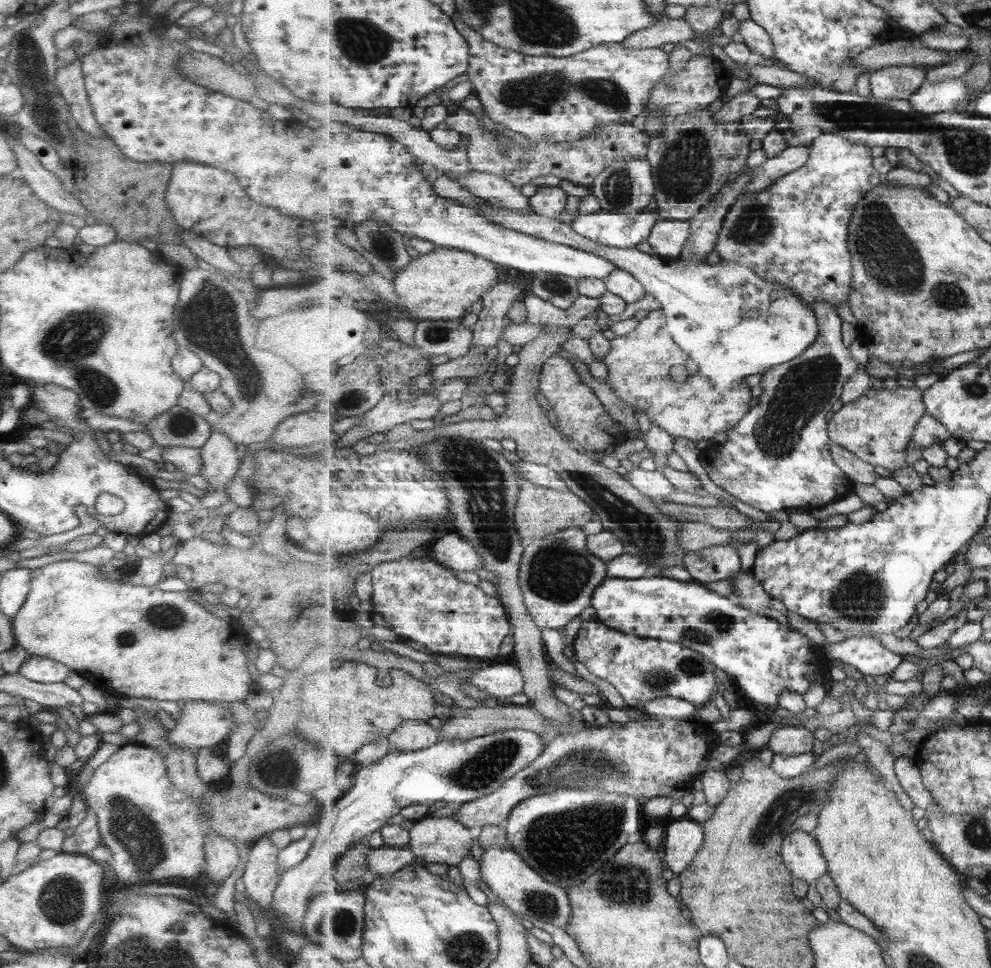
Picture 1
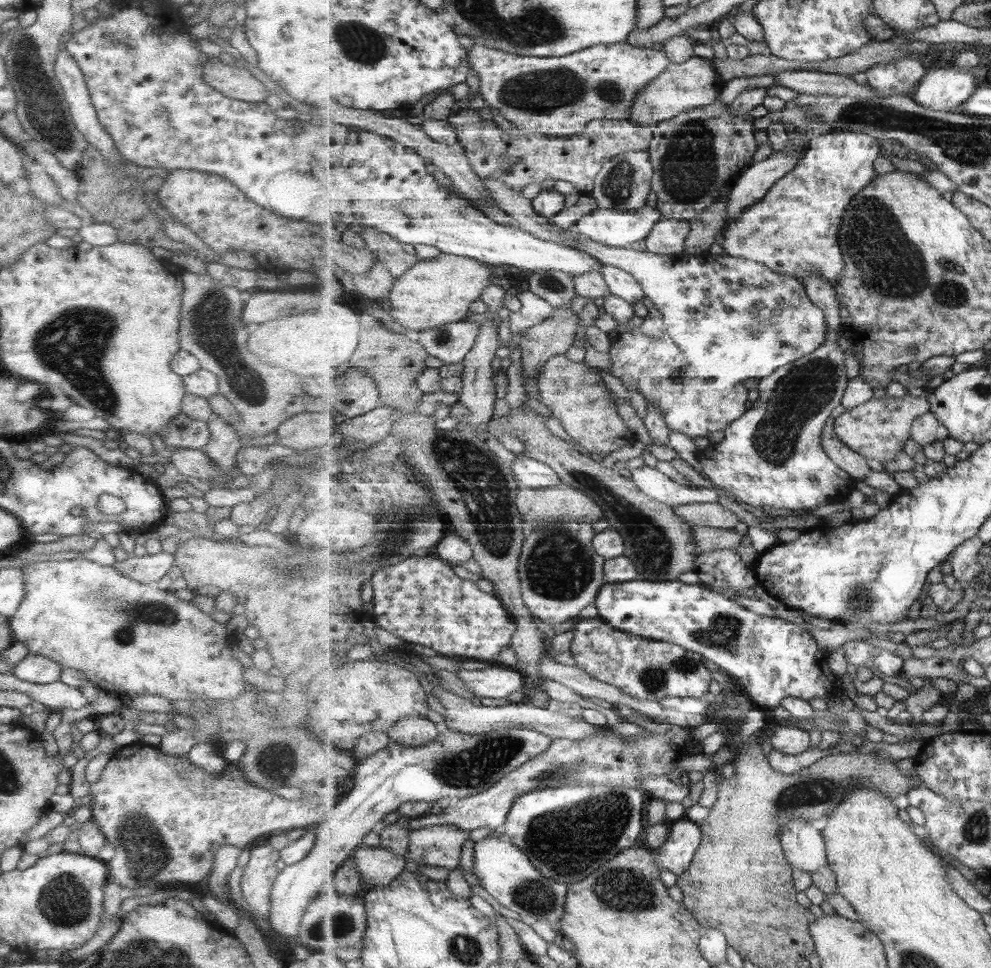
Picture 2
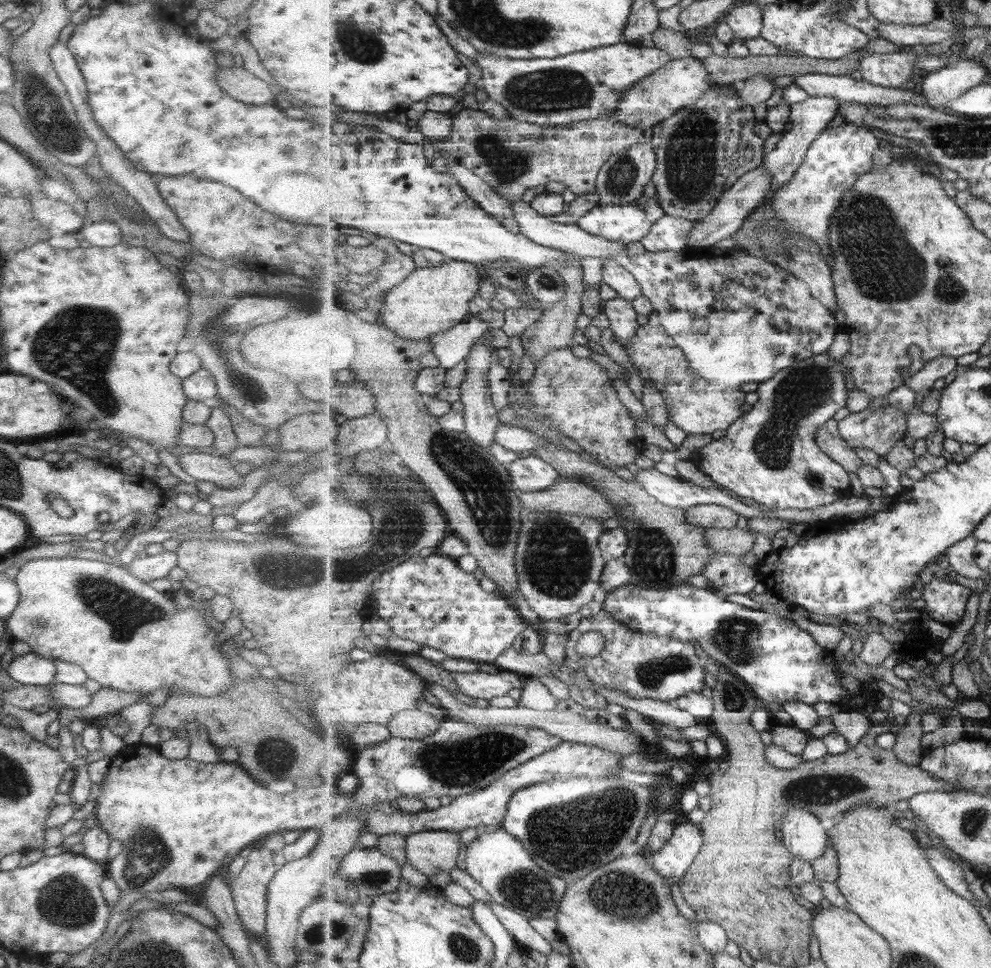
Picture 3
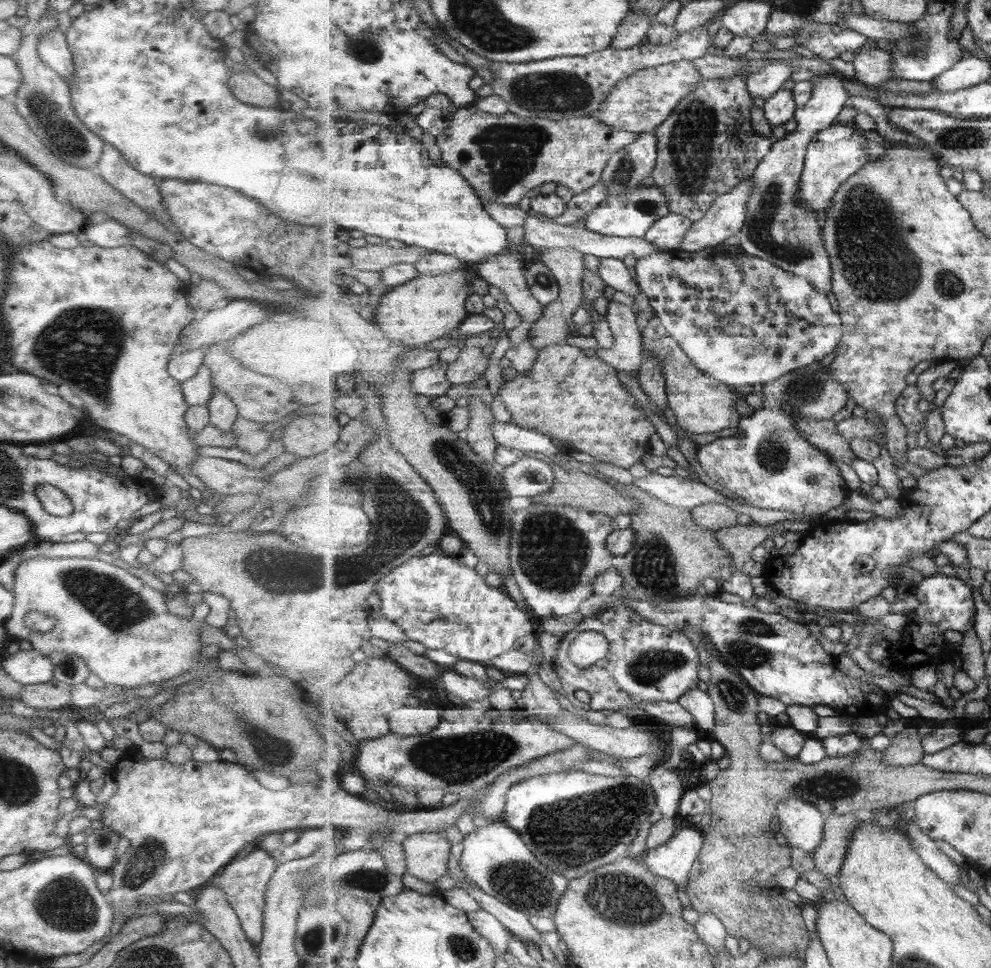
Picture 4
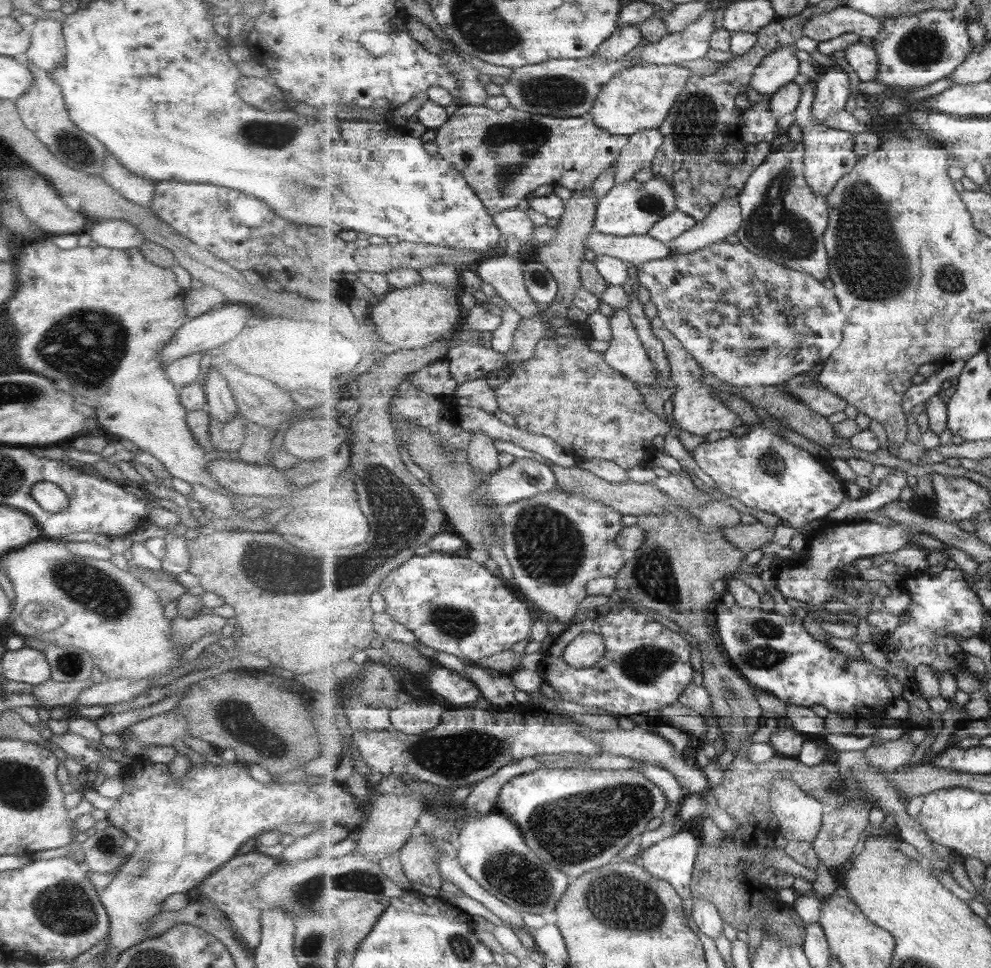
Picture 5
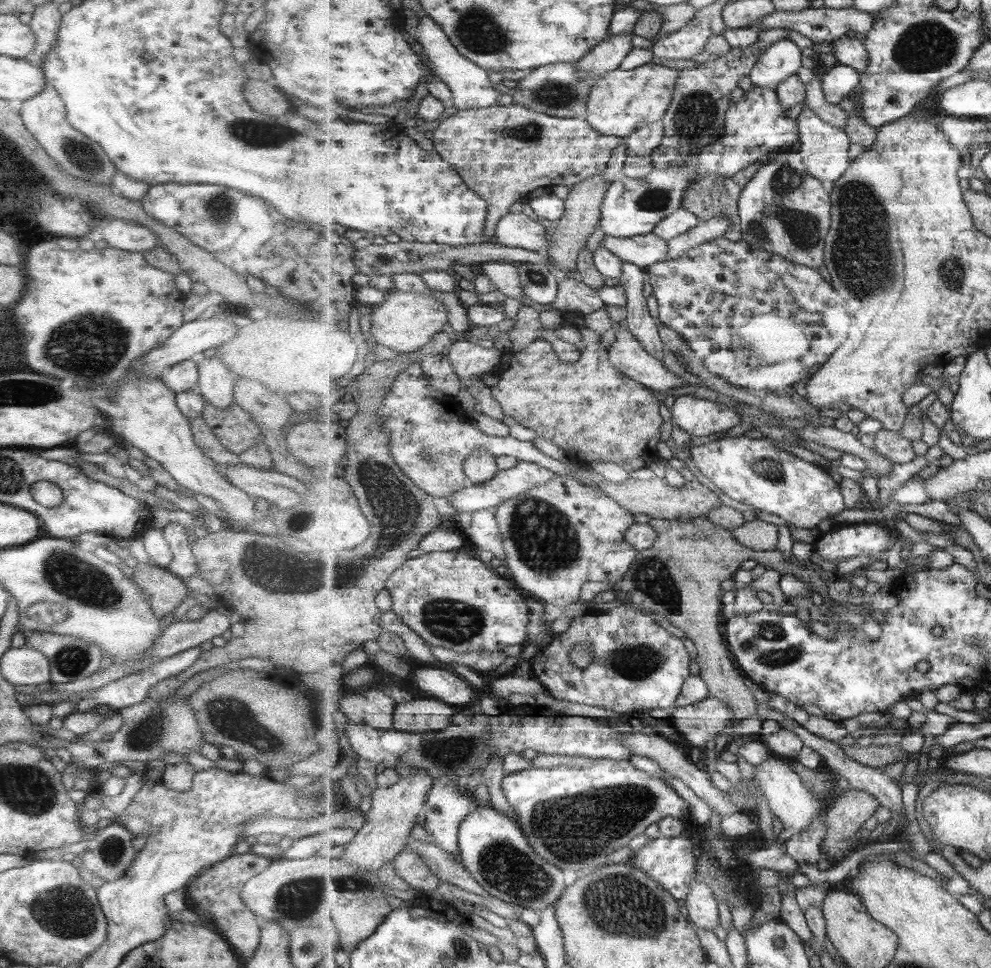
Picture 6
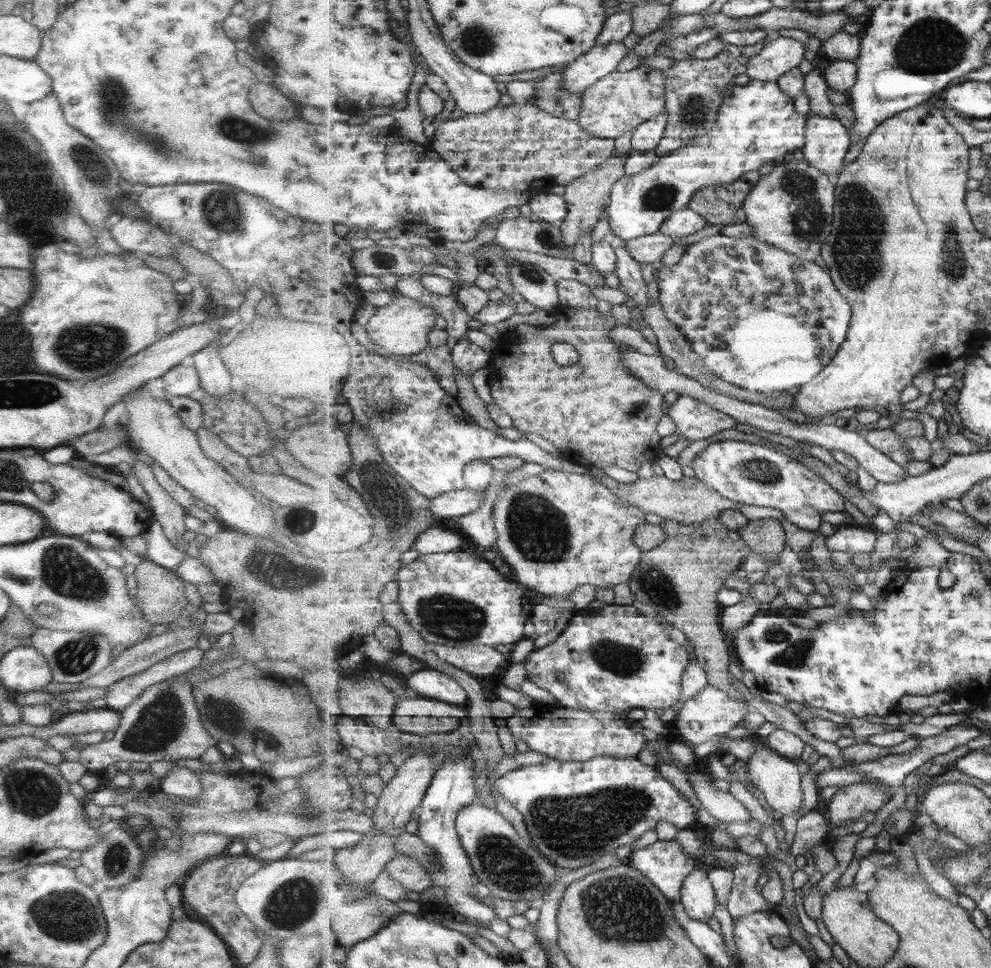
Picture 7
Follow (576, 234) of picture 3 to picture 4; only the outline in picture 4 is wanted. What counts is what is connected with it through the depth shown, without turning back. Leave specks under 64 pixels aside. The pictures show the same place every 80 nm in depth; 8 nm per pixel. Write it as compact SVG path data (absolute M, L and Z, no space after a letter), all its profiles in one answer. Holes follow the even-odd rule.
M535 216L527 217L527 222L524 226L524 241L528 245L532 245L539 250L545 249L575 249L583 255L592 255L599 259L617 258L623 260L625 256L633 256L637 261L641 258L651 256L651 254L661 254L661 249L657 249L655 245L647 242L645 238L620 238L617 236L603 236L588 229L575 228L575 226L565 226L565 224L557 224L550 218L541 220Z

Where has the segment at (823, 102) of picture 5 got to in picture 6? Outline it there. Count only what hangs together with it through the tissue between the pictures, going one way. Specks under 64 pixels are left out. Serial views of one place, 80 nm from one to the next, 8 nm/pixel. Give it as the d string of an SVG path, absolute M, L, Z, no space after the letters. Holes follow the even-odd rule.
M837 62L821 78L827 102L841 104L859 86L860 76L852 66Z

